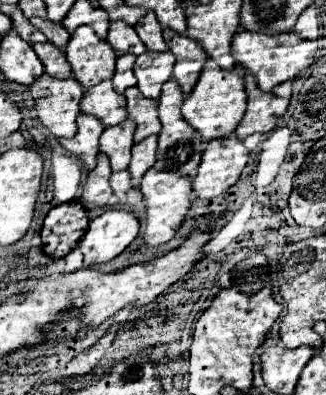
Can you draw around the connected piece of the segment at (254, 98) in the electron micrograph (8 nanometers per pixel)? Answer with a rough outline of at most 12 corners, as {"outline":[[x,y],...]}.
{"outline":[[245,71],[247,111],[235,129],[239,141],[273,131],[287,99],[259,91]]}

